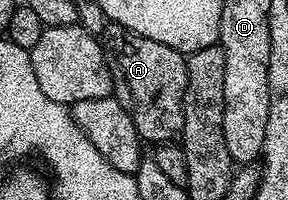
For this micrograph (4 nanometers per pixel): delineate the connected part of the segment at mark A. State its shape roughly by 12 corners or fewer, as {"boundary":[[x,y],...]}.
{"boundary":[[114,23],[113,96],[147,143],[182,138],[187,57]]}

